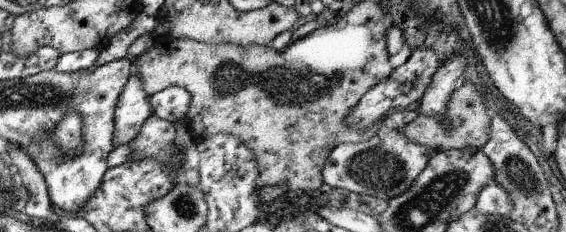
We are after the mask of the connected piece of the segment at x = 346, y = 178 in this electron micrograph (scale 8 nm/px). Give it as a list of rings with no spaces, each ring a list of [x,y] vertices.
[[[400,109],[389,116],[381,118],[376,136],[366,142],[340,143],[335,146],[322,168],[323,182],[330,187],[344,188],[355,194],[370,194],[384,201],[396,198],[399,194],[412,188],[416,177],[426,168],[433,150],[410,142],[402,134],[402,126],[410,124],[419,112]]]

